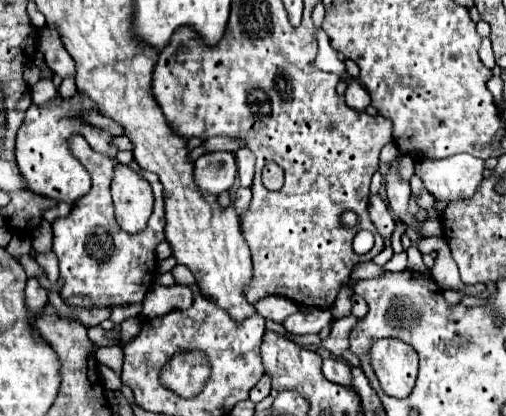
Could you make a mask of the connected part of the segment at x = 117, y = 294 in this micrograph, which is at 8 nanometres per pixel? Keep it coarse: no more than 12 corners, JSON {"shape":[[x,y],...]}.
{"shape":[[73,136],[91,190],[53,222],[63,298],[143,302],[165,240],[163,186],[149,224],[121,232],[111,200],[117,162]]}

